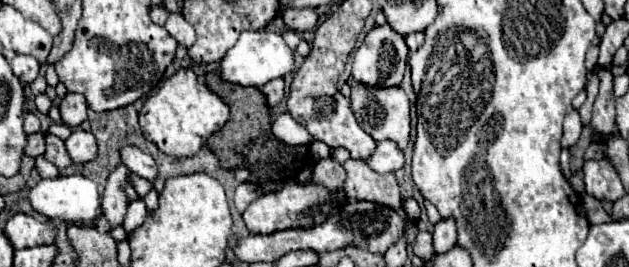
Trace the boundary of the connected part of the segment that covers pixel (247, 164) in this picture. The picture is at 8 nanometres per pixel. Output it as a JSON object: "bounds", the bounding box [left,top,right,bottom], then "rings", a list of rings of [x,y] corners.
{"bounds":[206,72,310,186],"rings":[[[218,72],[206,74],[208,86],[230,106],[230,120],[222,130],[208,138],[208,148],[220,158],[224,168],[248,168],[252,172],[250,182],[264,186],[266,182],[290,182],[296,180],[304,164],[308,164],[310,146],[288,146],[276,140],[270,132],[270,108],[266,96],[254,86],[230,84],[220,78]]]}

